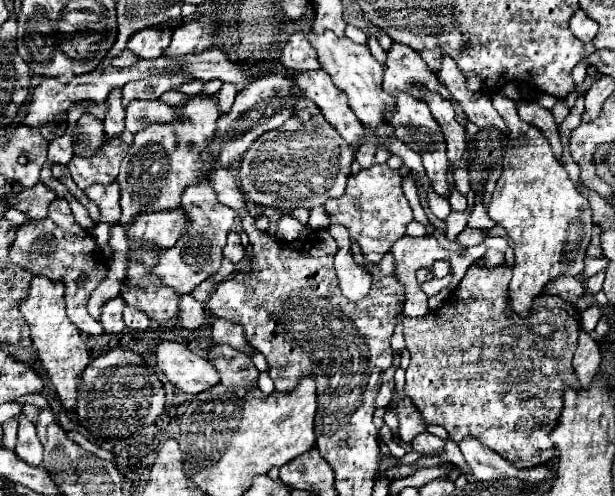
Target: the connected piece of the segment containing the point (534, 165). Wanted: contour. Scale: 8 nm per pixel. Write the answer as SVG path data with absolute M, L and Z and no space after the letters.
M500 90L492 95L492 104L508 126L504 170L496 182L488 216L504 226L514 242L516 264L510 280L510 308L524 316L532 306L532 298L556 276L576 276L584 268L584 252L592 234L592 210L588 200L576 190L564 166L556 160L550 142L534 124L524 122L516 112L516 102Z

